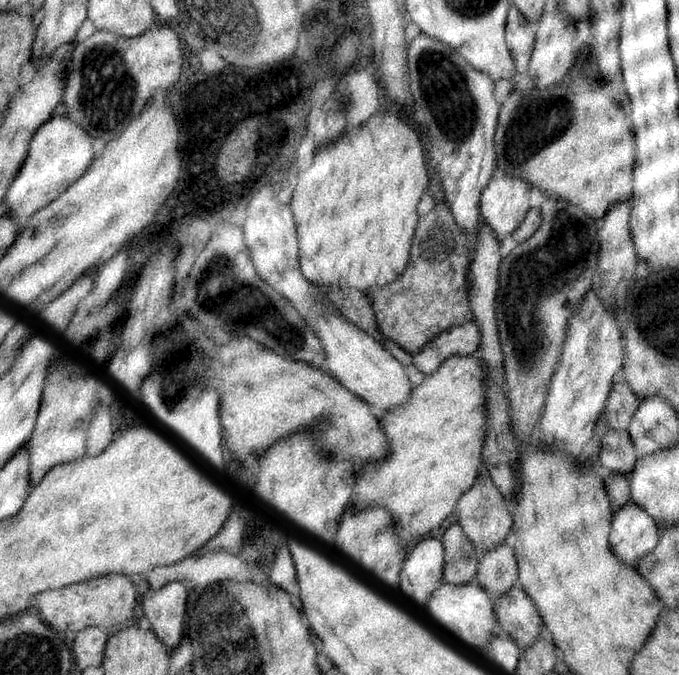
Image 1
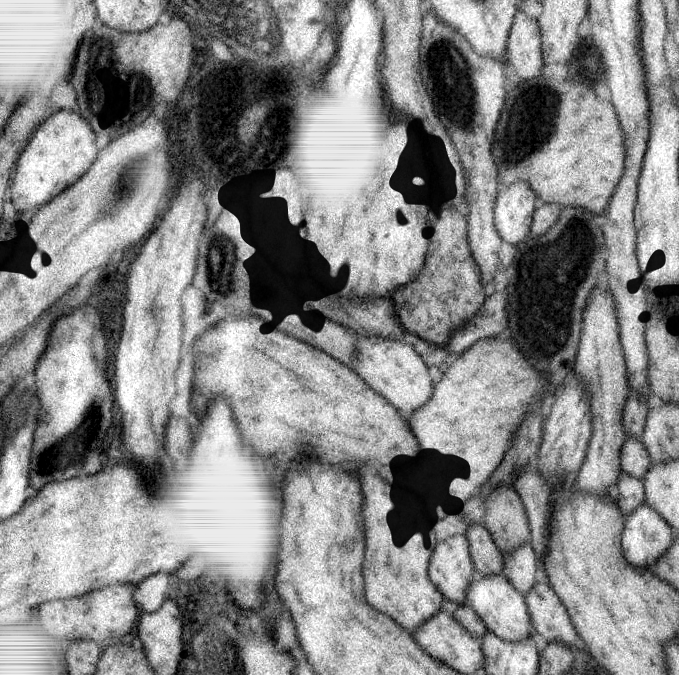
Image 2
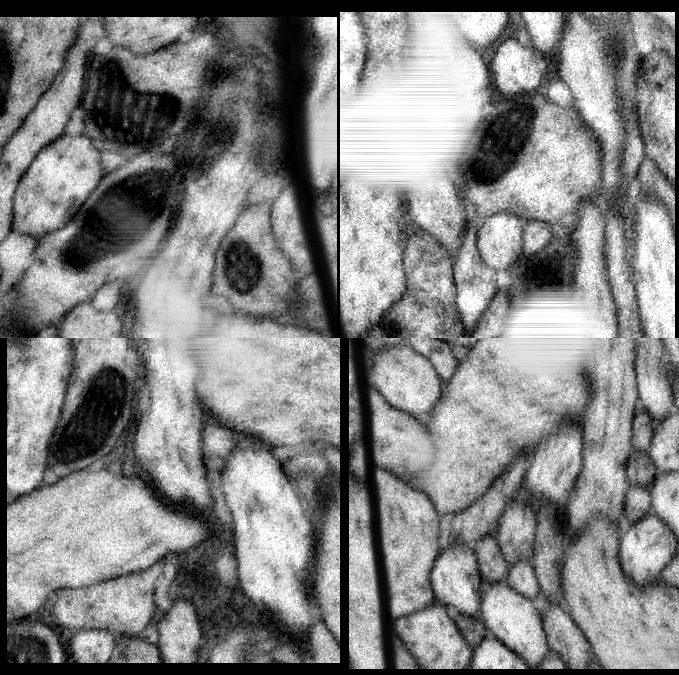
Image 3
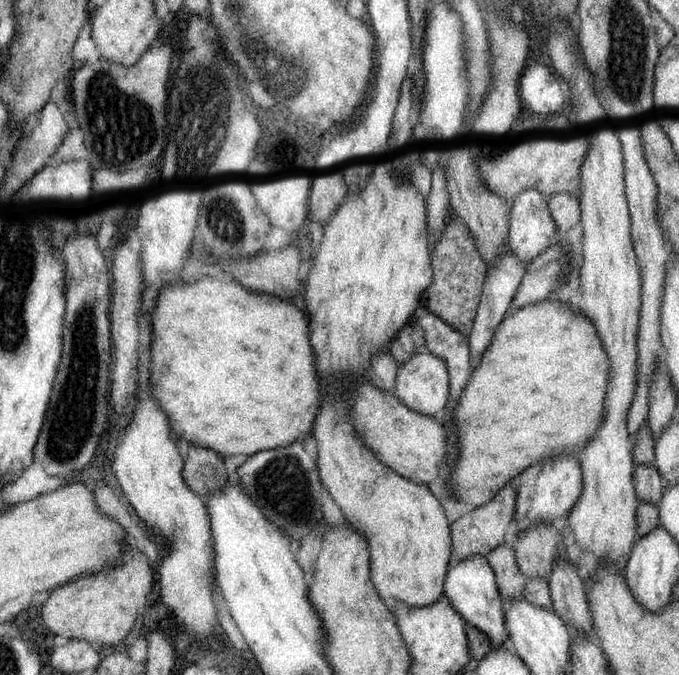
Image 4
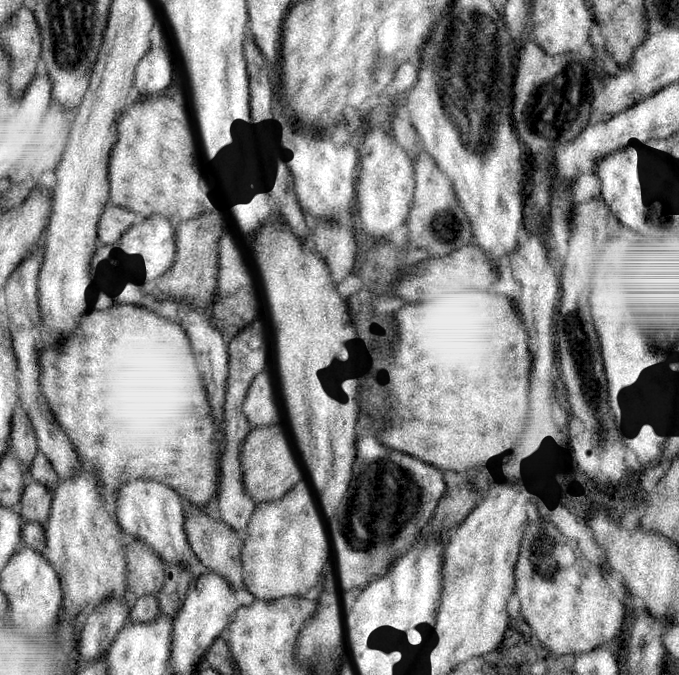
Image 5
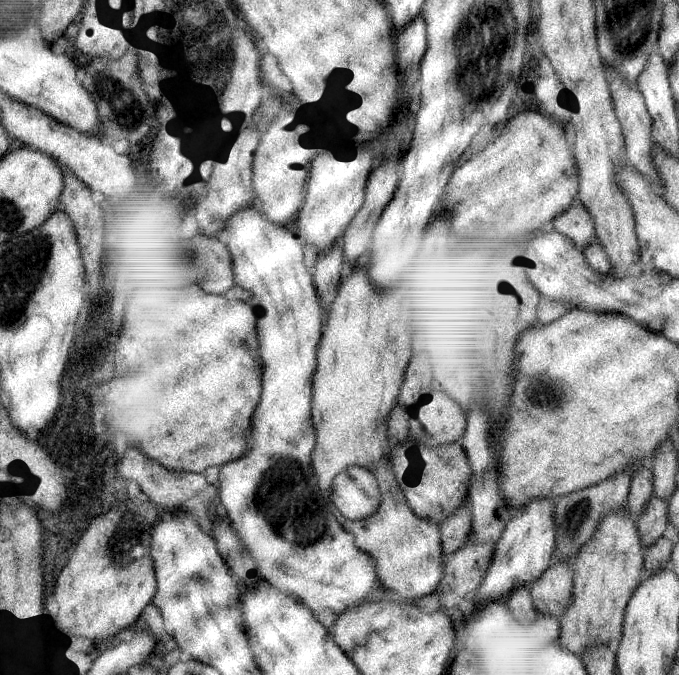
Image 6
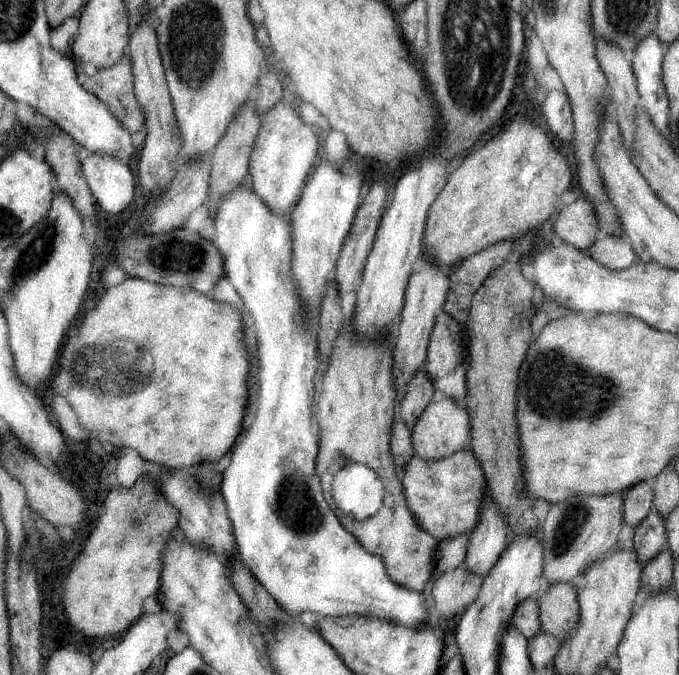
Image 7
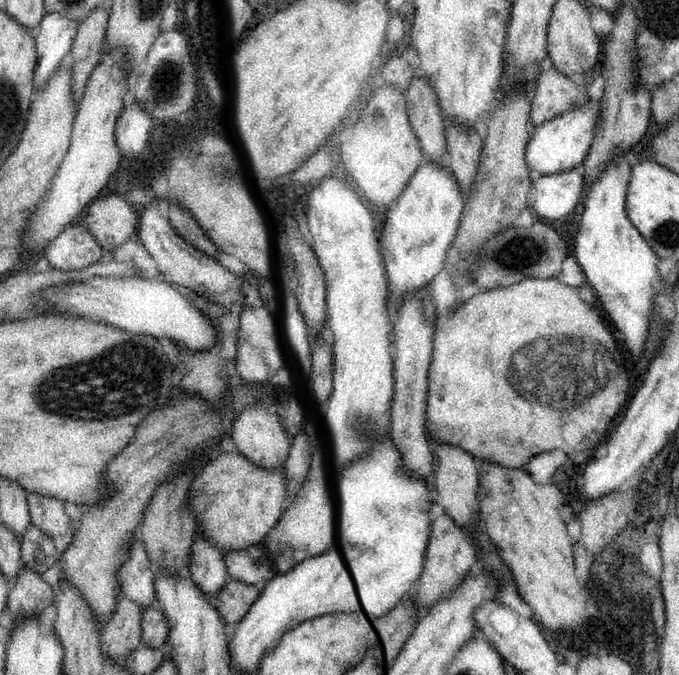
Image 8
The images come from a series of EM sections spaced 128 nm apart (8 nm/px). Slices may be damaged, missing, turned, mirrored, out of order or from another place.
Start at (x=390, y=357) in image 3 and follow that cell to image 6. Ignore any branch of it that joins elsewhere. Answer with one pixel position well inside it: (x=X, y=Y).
(x=438, y=421)

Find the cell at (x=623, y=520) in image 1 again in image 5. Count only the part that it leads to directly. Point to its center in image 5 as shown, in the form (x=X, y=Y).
(x=34, y=597)

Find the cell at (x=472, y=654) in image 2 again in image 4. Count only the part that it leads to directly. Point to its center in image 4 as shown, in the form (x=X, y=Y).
(x=436, y=638)

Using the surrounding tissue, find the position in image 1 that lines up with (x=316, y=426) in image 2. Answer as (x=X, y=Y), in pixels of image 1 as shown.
(x=304, y=443)

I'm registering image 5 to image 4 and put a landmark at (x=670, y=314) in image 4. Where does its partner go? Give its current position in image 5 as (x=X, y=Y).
(x=12, y=327)

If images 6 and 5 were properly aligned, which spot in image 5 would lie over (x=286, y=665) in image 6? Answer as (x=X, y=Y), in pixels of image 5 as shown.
(x=378, y=670)

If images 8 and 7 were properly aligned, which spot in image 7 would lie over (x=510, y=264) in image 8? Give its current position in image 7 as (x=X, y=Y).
(x=158, y=262)

